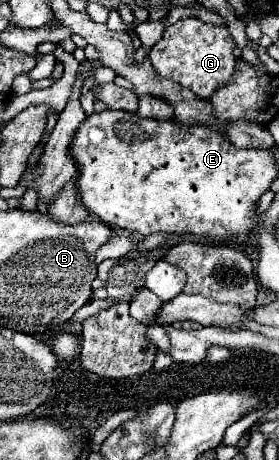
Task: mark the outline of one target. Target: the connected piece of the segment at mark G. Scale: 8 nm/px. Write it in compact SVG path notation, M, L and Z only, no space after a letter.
M187 17L169 25L163 37L149 49L149 59L161 77L191 89L199 99L211 99L217 89L227 85L239 61L229 29L225 25L203 23L195 17Z

